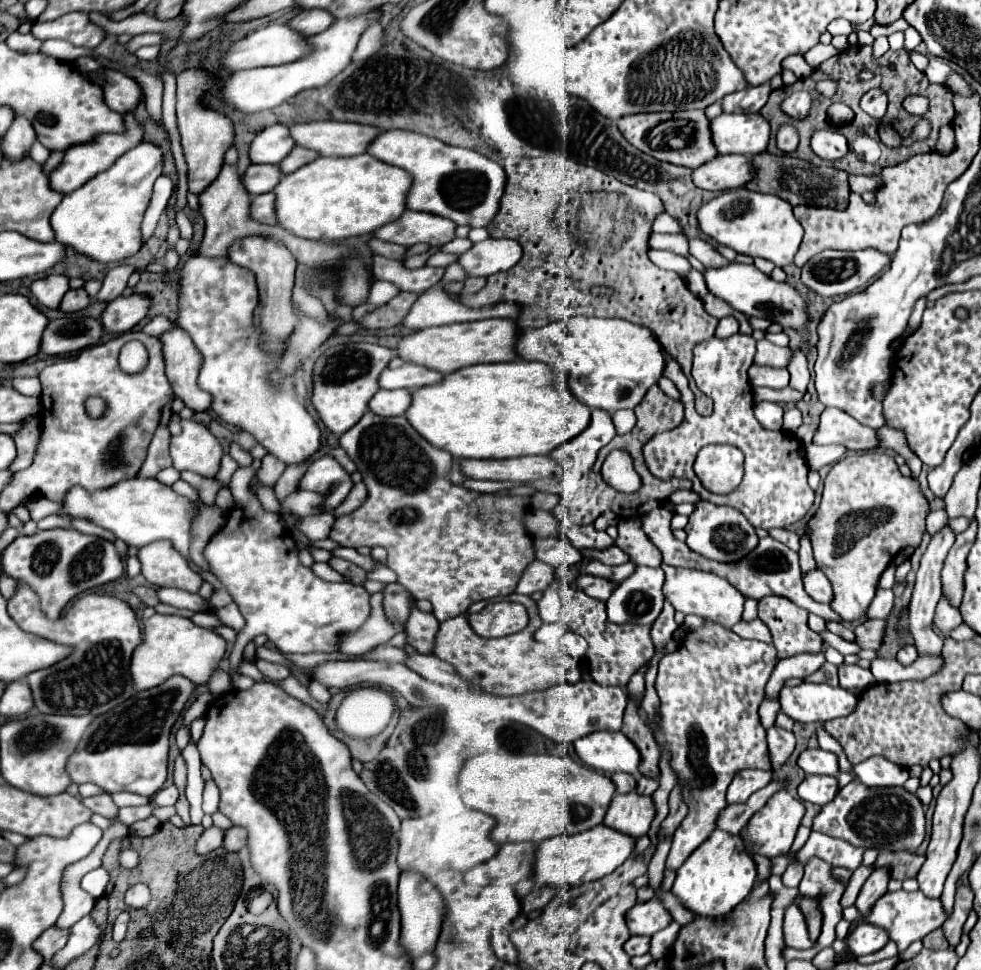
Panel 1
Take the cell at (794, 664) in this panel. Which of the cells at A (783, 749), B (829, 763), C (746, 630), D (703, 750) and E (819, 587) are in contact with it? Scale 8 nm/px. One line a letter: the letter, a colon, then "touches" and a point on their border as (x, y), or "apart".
A: apart
B: apart
C: apart
D: touches (768, 678)
E: apart

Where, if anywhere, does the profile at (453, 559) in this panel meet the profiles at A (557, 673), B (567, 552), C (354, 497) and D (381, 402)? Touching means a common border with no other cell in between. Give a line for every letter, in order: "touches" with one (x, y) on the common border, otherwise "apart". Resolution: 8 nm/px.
A: touches (466, 610)
B: touches (534, 548)
C: touches (360, 506)
D: touches (384, 416)

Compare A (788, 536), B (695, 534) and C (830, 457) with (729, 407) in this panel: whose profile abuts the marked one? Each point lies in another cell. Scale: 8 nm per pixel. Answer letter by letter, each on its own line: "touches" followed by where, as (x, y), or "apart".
A: touches (779, 528)
B: touches (733, 508)
C: touches (805, 458)

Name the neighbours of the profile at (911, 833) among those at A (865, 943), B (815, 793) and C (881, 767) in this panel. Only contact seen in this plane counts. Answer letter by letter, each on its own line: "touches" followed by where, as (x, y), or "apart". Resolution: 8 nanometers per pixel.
A: apart
B: touches (833, 798)
C: touches (876, 786)

